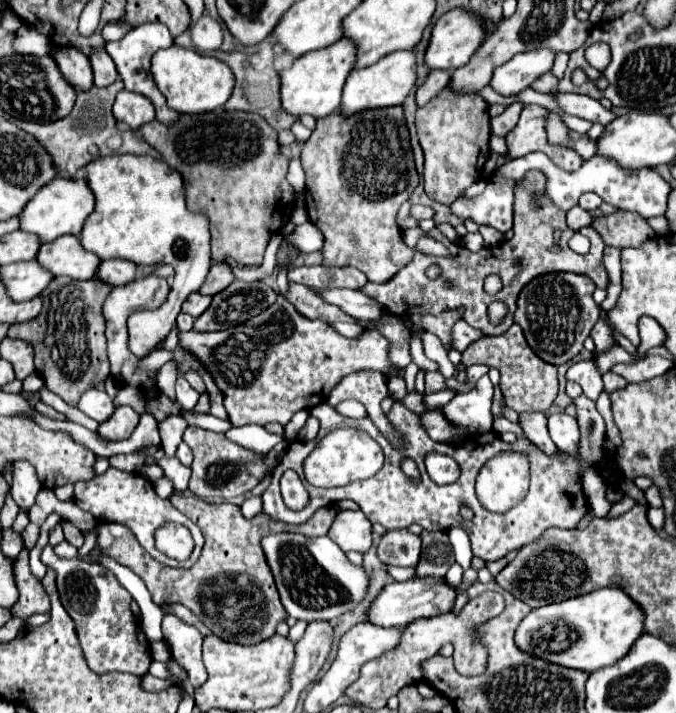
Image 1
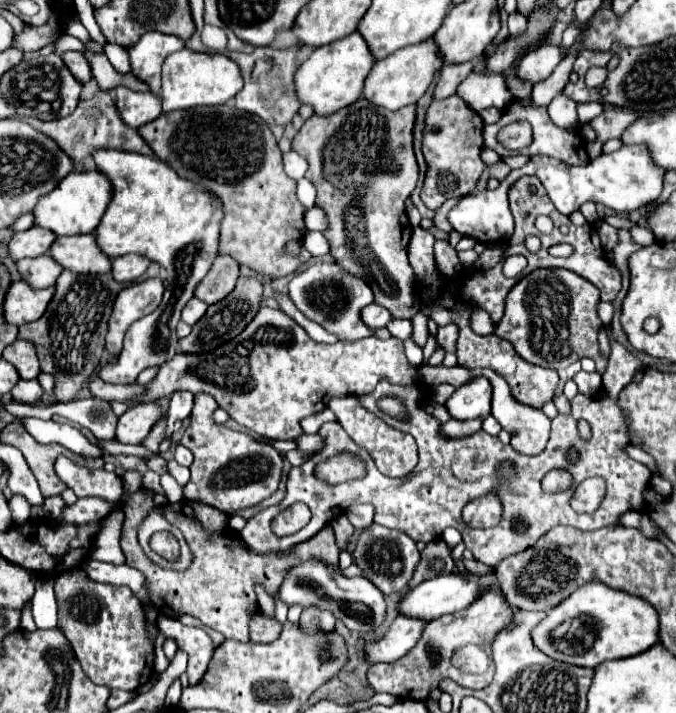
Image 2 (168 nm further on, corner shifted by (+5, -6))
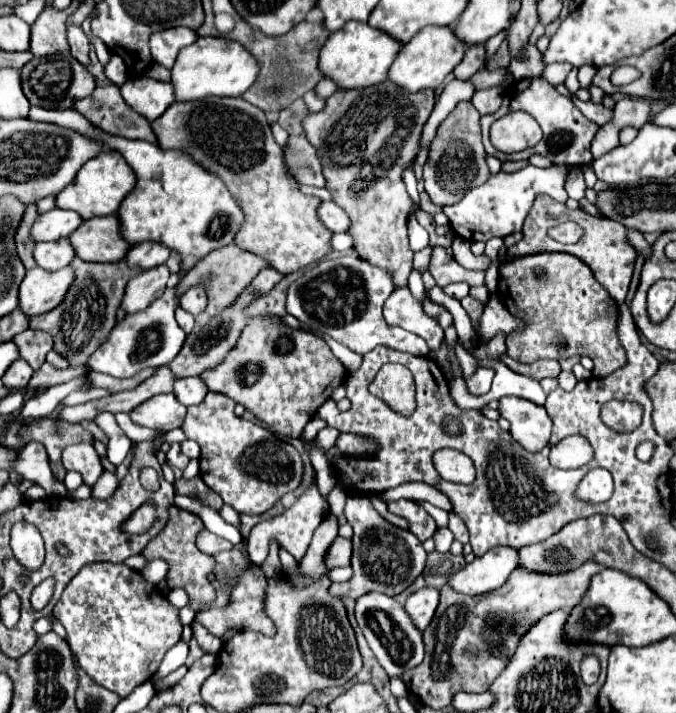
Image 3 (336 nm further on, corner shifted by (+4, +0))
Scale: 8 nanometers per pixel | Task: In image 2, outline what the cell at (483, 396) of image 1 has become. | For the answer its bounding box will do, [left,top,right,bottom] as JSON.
[446,376,492,420]

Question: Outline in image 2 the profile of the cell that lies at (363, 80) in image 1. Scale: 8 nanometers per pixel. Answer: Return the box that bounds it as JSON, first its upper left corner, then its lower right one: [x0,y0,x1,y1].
[362,40,442,110]

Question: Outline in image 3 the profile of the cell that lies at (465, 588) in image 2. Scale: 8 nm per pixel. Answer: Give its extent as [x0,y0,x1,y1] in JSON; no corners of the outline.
[449,548,519,596]

